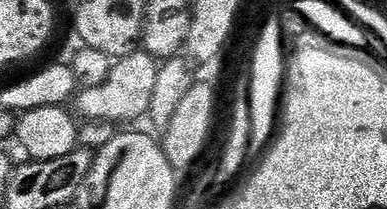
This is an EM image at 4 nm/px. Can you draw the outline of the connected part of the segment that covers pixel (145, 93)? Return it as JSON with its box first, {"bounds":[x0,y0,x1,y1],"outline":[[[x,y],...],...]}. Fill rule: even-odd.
{"bounds":[76,49,159,125],"outline":[[[134,49],[114,62],[111,73],[107,73],[107,79],[103,81],[103,85],[84,88],[76,96],[76,114],[85,121],[98,119],[114,125],[132,124],[129,123],[132,119],[137,119],[140,115],[141,118],[148,116],[151,92],[155,89],[157,78],[159,78],[158,60],[153,59],[143,50]]]}

